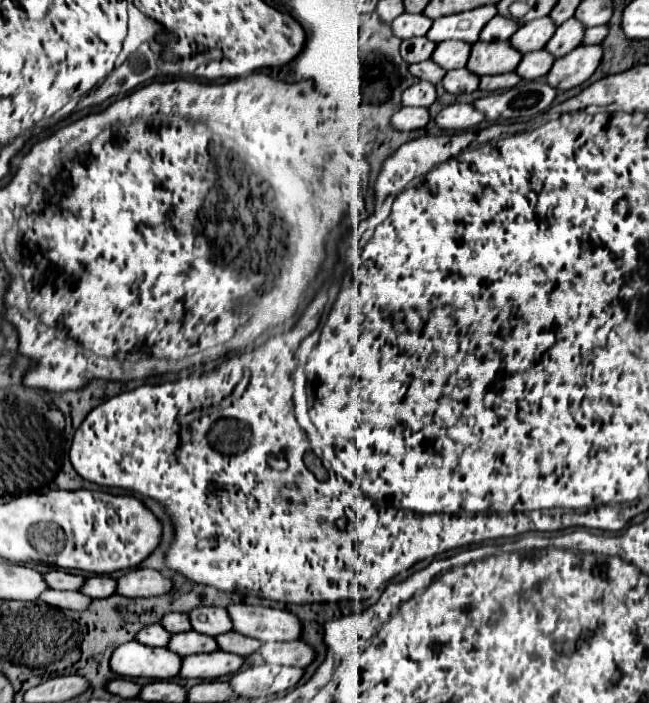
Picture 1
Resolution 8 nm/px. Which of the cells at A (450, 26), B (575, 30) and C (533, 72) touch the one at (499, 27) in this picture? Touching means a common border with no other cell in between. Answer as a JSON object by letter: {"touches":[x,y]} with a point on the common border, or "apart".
{"A":{"touches":[485,25]},"B":"apart","C":"apart"}

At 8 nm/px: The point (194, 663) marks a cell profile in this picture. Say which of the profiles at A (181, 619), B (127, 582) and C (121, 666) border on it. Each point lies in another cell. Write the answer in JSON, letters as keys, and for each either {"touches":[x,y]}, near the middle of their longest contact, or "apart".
{"A":"apart","B":"apart","C":{"touches":[180,666]}}

